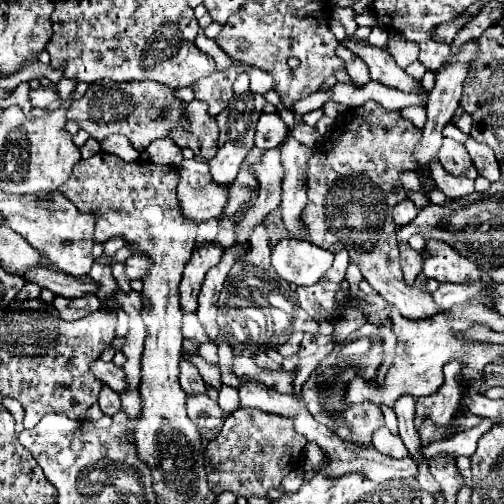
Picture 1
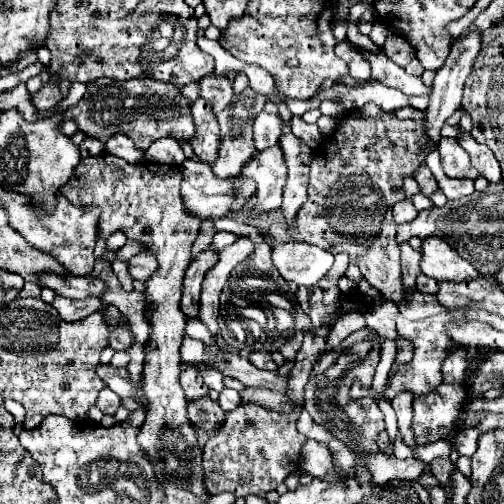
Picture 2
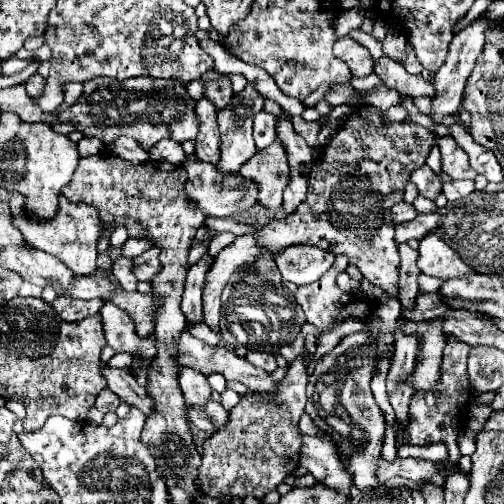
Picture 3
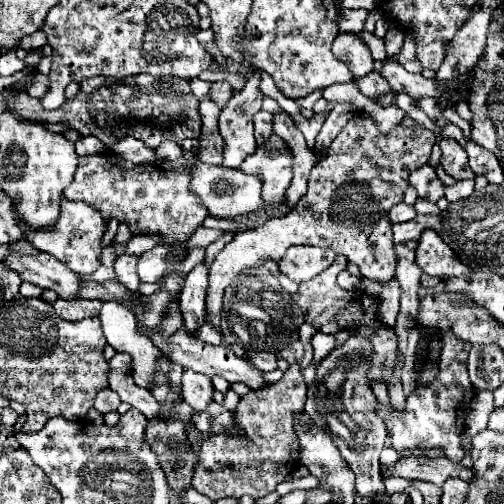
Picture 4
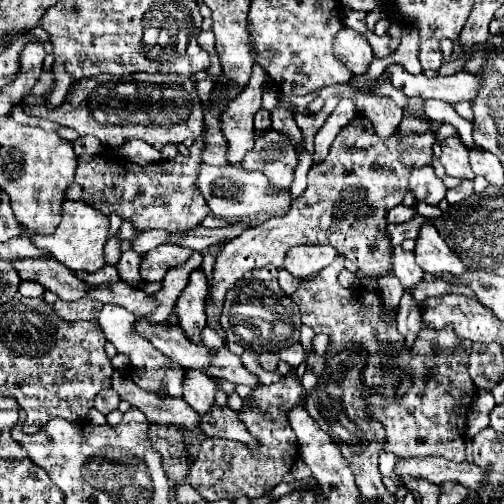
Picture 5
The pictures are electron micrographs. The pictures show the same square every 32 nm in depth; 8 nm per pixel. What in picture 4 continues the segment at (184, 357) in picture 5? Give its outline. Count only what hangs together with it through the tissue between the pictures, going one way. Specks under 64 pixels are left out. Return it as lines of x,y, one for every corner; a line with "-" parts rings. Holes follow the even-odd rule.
158,328
154,330
148,330
146,336
150,336
154,340
154,344
162,350
162,352
168,352
170,360
178,366
184,366
184,368
192,368
196,372
202,372
206,376
224,376
228,382
244,382
250,390
256,390
256,388
268,388
270,384
264,380
264,372
260,372
256,366
248,364
244,358
238,358
232,350
224,348
224,346
210,346
210,344
204,344
202,340
194,338
192,334
188,334
184,328
180,332
176,332
174,336
166,338
158,332

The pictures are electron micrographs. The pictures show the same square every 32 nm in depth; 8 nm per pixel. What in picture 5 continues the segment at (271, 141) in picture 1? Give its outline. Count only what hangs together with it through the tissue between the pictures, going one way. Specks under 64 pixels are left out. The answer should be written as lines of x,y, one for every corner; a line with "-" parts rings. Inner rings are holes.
266,110
256,112
256,116
254,116
254,130
256,130
258,136
264,134
266,130
270,130
270,124
272,124
272,120
270,120
270,114

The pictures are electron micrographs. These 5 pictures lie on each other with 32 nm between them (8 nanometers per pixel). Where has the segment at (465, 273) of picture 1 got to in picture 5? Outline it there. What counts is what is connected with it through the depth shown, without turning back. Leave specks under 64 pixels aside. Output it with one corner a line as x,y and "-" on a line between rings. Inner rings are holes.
424,224
424,228
420,230
420,236
416,240
416,264
424,272
434,276
460,276
468,270
462,260
448,248
444,238
436,232
432,224

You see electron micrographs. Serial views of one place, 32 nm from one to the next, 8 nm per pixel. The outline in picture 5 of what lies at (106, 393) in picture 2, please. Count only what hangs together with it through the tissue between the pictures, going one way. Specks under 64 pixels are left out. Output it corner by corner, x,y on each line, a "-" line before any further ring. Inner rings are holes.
108,388
108,390
102,390
96,394
94,408
102,414
108,414
108,412
116,410
118,404
120,404
120,396
116,396
116,392
112,392
112,388

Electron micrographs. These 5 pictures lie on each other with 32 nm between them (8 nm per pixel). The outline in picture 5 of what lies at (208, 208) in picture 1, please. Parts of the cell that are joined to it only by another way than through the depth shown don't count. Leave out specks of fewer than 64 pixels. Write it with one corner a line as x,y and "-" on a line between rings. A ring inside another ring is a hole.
200,164
200,172
196,178
196,188
204,196
208,208
218,218
228,220
244,220
258,212
266,212
270,216
284,216
284,212
290,208
288,204
288,192
282,192
282,196
268,196
266,194
268,180
260,176
258,172
244,172
242,166
208,166

